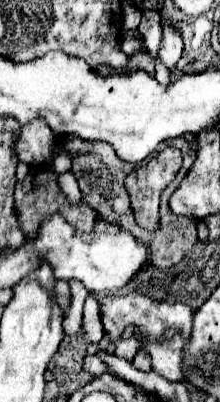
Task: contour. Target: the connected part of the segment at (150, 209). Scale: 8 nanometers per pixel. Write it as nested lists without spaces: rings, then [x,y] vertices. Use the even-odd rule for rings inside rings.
[[[166,147],[166,157],[156,155],[150,159],[150,167],[136,167],[132,175],[126,177],[126,189],[130,191],[130,201],[134,209],[134,219],[144,229],[158,229],[158,199],[164,185],[170,185],[182,167],[182,153],[176,147]]]

